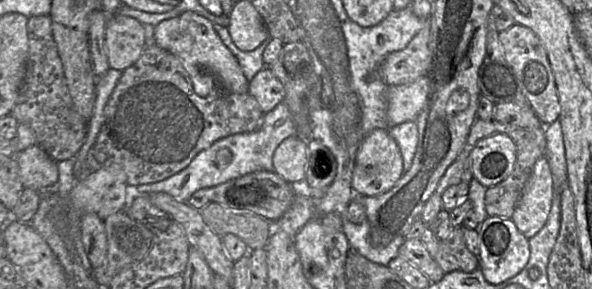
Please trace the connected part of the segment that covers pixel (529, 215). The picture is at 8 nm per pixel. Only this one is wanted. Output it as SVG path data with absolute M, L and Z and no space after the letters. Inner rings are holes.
M543 156L535 162L511 217L526 238L532 238L545 225L553 196L553 177L548 159Z

